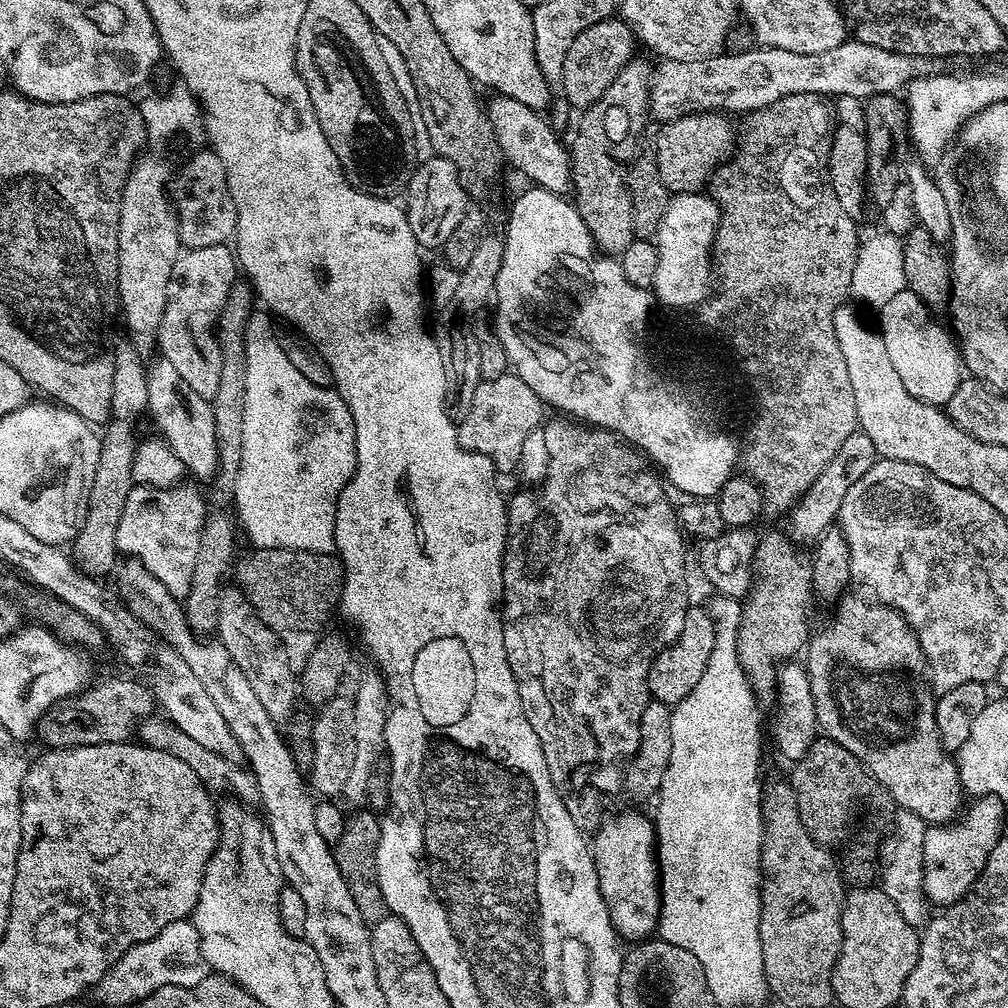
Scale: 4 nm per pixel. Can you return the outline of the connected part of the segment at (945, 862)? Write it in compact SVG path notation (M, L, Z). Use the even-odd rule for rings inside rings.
M982 796L973 799L971 803L955 820L933 827L925 834L922 862L924 892L929 905L947 906L958 903L964 897L965 891L972 887L972 881L978 878L981 867L988 860L988 853L994 850L997 839L1005 835L1006 810L998 798Z

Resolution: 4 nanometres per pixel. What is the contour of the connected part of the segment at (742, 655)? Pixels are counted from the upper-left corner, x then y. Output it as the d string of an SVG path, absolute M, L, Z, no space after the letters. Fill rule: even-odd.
M772 532L761 539L756 546L754 557L754 579L748 595L742 600L742 623L738 630L736 645L738 660L746 678L750 682L752 692L761 705L771 705L776 699L776 677L781 664L791 661L805 651L810 639L808 628L808 603L814 600L812 590L812 566L795 552L797 549L790 543L787 535L778 536Z

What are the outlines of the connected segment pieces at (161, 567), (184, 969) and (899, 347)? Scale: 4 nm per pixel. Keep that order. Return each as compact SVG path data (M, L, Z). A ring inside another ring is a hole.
M145 484L133 486L118 522L116 538L117 553L132 556L128 558L154 574L177 598L186 597L191 588L208 513L201 494L194 487L184 485L171 489L151 488Z
M191 919L179 920L178 922L170 922L170 926L166 926L166 930L162 930L154 938L141 944L135 944L130 950L126 950L126 954L122 954L120 961L100 979L99 984L94 989L94 995L104 1004L128 1004L128 1006L132 1006L137 1000L145 1000L149 994L162 986L194 986L205 980L209 974L210 969L202 954L198 930L192 924Z
M907 288L887 301L878 316L886 352L907 392L916 400L946 406L964 378L963 359L953 333L938 324L922 299Z

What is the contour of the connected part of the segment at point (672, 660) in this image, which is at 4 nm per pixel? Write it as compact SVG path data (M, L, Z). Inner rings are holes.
M689 607L686 622L682 626L682 634L668 648L661 648L652 660L648 675L648 695L653 701L667 706L675 706L698 686L702 674L706 671L706 662L710 662L710 650L714 650L714 622L710 618L707 607Z

